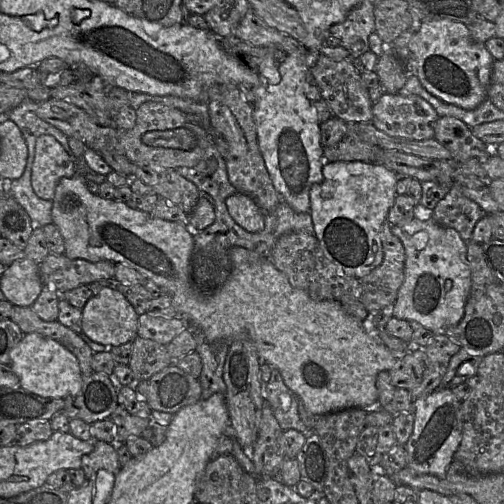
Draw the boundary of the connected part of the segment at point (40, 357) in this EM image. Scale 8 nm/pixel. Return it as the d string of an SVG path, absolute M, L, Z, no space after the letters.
M36 333L24 334L10 351L10 368L18 376L20 387L43 398L75 397L82 388L83 375L76 356L54 339Z

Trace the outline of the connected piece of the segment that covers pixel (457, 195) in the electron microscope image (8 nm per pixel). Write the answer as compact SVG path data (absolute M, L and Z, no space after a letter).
M452 187L433 209L434 221L456 230L466 242L472 240L473 229L485 214L477 203Z

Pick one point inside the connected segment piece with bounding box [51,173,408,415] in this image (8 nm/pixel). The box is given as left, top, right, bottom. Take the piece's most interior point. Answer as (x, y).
(325, 356)

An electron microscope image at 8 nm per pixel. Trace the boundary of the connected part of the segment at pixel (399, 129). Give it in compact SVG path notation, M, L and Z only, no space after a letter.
M385 93L373 103L372 113L371 123L391 137L415 141L434 139L439 115L420 96Z

